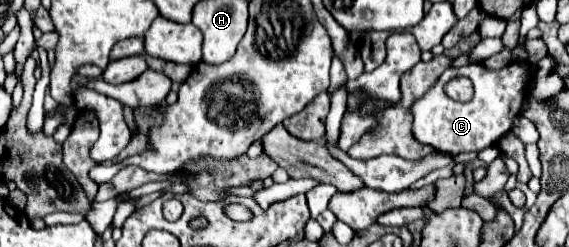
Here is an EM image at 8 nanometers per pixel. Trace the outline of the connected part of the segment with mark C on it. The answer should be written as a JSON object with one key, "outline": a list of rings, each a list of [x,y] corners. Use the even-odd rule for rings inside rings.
{"outline":[[[481,63],[447,69],[437,81],[437,85],[431,89],[431,93],[427,93],[427,97],[421,97],[421,101],[415,101],[413,105],[415,139],[433,145],[437,151],[453,153],[453,155],[491,147],[511,129],[513,117],[519,115],[521,103],[527,95],[527,85],[531,81],[529,73],[531,67],[527,63],[511,63],[509,67],[503,67],[499,71],[489,71]],[[459,75],[469,77],[475,87],[475,95],[467,103],[453,101],[443,89],[449,83],[449,79]]]}

